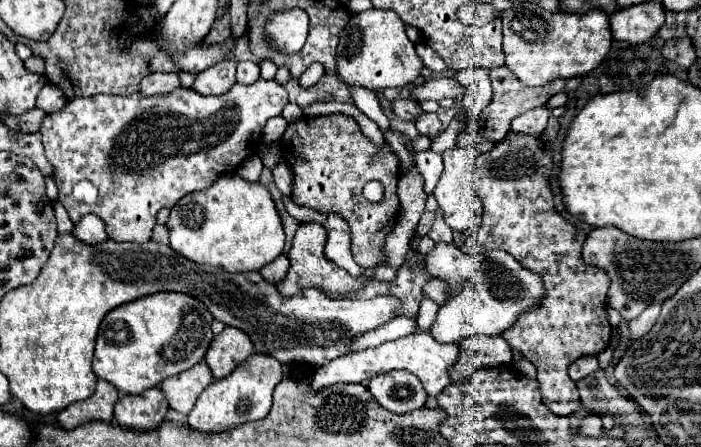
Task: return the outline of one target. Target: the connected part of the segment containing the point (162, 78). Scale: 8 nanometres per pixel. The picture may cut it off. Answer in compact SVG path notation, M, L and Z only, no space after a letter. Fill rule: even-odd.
M154 72L154 74L144 76L144 80L140 82L138 92L140 92L142 96L156 96L156 94L172 92L172 90L178 88L178 86L180 86L180 82L178 82L178 74L174 74L174 72L170 72L170 74Z

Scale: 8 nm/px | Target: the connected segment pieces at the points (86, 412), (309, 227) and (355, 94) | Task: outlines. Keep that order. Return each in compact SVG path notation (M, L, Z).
M98 380L96 384L96 392L82 402L70 404L68 408L64 408L58 414L58 422L62 428L76 428L80 424L92 422L92 420L104 420L104 422L112 422L114 418L114 404L118 402L120 392L116 388L112 388L112 384L108 384L106 380Z
M306 222L306 224L300 224L300 228L296 230L296 236L294 236L294 242L292 242L292 248L288 252L288 260L290 260L290 268L286 272L286 276L276 284L278 292L284 296L284 298L290 298L294 296L296 292L304 290L304 288L316 288L320 292L330 292L330 294L340 294L340 292L352 292L352 290L364 290L366 284L372 284L372 274L378 266L372 266L372 268L366 268L362 270L362 276L354 278L350 276L344 268L336 266L330 258L326 258L324 254L324 246L326 246L326 230L316 224L316 222Z
M346 84L346 88L348 88L354 104L356 104L370 120L374 120L374 122L380 126L380 130L386 130L386 128L390 126L390 120L386 118L386 114L384 114L382 108L378 106L378 100L376 100L376 96L374 96L372 90L368 90L368 88L356 88L356 86L352 86L352 84Z

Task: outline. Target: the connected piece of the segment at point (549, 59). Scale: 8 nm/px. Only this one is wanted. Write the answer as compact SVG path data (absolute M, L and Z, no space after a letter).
M524 2L502 12L506 68L526 86L544 86L556 78L584 76L610 52L612 34L608 14L590 10L586 14L548 12L538 4Z

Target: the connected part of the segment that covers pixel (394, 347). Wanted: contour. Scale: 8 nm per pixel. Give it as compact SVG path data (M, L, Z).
M416 332L410 334L406 338L396 338L392 342L384 342L376 348L366 348L360 352L350 352L348 356L336 358L320 368L314 370L314 378L312 378L312 388L320 390L324 386L332 386L332 384L350 384L350 382L366 382L378 374L384 374L388 370L408 370L412 374L416 374L426 390L428 396L438 396L448 384L448 368L456 362L458 358L458 346L456 344L438 344L428 332Z

